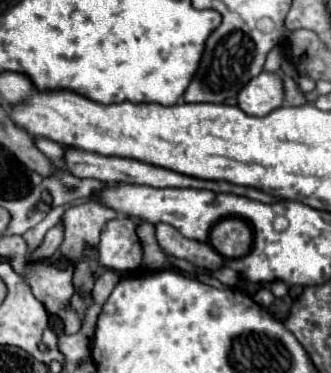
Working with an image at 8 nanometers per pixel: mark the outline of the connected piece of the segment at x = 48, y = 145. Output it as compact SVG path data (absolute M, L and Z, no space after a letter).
M36 138L34 144L36 144L36 148L38 148L44 156L48 156L50 160L60 160L62 154L64 154L64 152L62 152L62 146L56 144L56 142L52 142L52 140L48 140L48 138Z

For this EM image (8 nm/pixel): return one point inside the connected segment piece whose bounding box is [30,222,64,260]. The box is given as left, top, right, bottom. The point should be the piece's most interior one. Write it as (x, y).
(55, 235)

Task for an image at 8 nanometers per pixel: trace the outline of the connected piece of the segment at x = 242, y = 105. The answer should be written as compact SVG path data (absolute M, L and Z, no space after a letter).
M260 72L238 92L238 108L248 116L264 116L284 104L282 80L276 72Z

